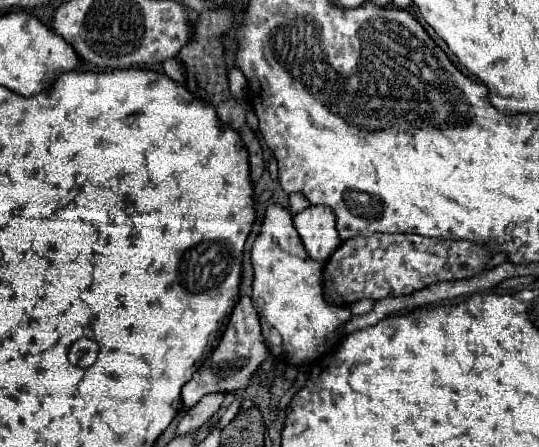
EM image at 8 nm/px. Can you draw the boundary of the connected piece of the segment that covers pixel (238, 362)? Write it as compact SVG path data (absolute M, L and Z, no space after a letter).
M240 297L240 301L236 303L228 327L214 351L214 355L210 357L210 361L182 387L182 401L186 407L192 407L200 401L202 395L206 393L214 393L214 391L236 391L248 385L252 373L260 367L260 363L266 359L268 349L264 345L264 337L260 331L260 321L258 321L258 313L252 305L250 297Z

